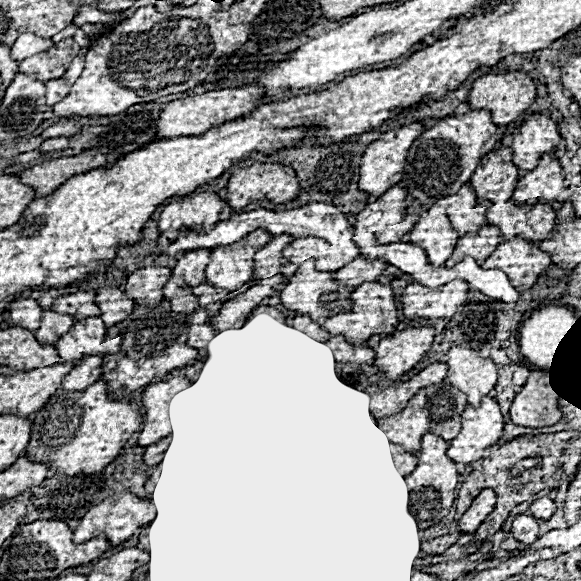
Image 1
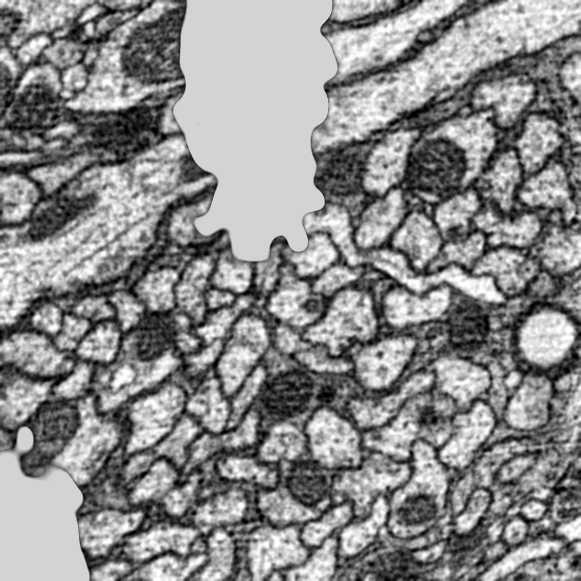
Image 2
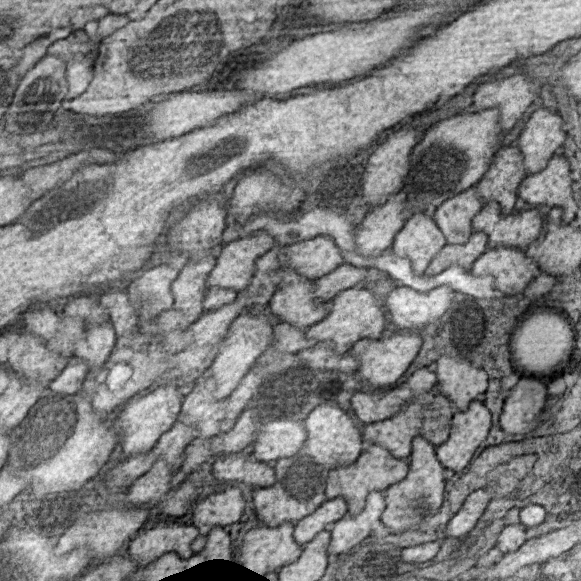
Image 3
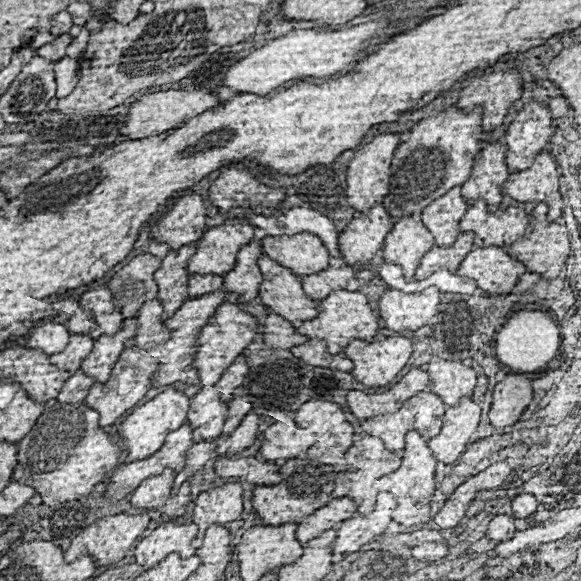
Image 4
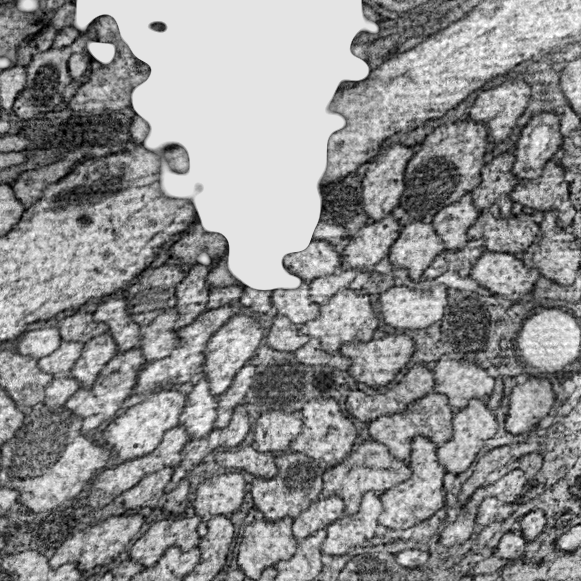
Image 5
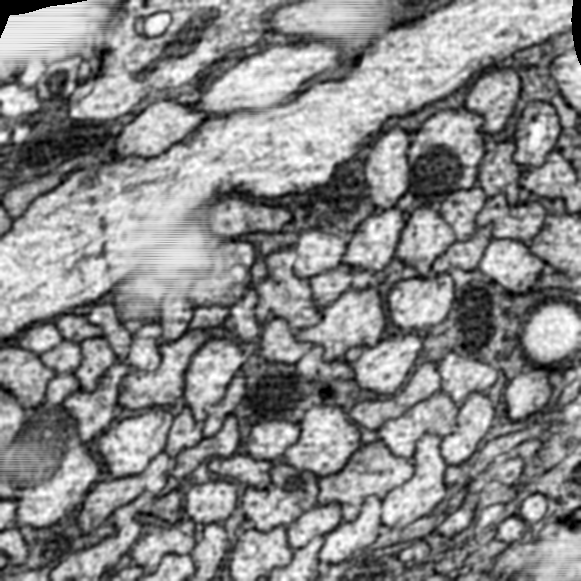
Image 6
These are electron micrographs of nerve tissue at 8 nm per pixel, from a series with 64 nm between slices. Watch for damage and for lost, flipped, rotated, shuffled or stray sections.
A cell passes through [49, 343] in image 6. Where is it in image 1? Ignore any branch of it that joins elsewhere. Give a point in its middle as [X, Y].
[27, 313]

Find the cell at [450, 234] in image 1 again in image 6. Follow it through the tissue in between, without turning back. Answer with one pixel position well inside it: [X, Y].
[426, 237]

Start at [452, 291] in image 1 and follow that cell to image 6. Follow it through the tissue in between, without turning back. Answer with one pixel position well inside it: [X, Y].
[415, 303]

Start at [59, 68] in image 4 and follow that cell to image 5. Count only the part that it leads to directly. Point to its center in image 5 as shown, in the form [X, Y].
[77, 64]

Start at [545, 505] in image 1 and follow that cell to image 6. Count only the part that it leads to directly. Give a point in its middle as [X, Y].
[534, 509]

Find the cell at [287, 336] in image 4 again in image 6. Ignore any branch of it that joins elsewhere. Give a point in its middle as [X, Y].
[278, 344]

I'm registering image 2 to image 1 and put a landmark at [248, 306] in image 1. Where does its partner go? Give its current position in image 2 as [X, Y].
[236, 313]

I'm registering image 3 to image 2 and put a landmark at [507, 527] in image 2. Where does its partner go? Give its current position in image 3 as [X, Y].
[505, 530]

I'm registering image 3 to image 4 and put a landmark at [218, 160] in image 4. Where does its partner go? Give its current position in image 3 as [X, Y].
[234, 170]

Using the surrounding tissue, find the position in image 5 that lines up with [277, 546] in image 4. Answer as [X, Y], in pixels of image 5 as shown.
[277, 540]

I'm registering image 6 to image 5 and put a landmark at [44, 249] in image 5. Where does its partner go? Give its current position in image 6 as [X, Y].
[35, 253]

